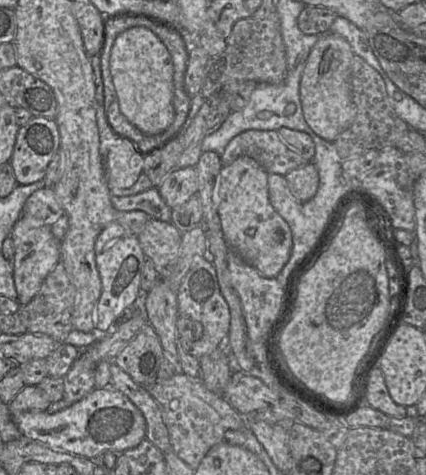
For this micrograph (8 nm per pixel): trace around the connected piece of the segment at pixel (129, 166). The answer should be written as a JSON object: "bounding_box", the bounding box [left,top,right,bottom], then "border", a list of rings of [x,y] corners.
{"bounding_box":[104,139,144,188],"border":[[[118,139],[104,158],[109,188],[129,188],[144,174],[144,155],[128,139]]]}

